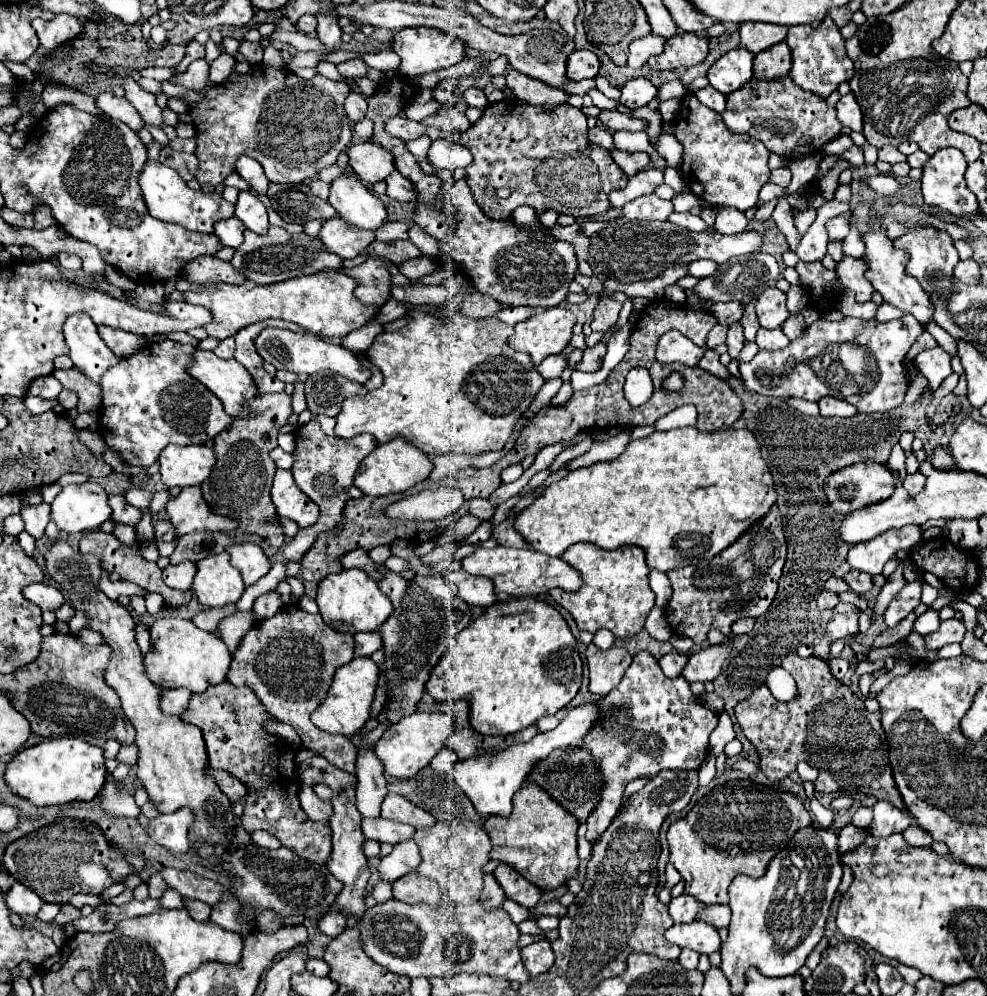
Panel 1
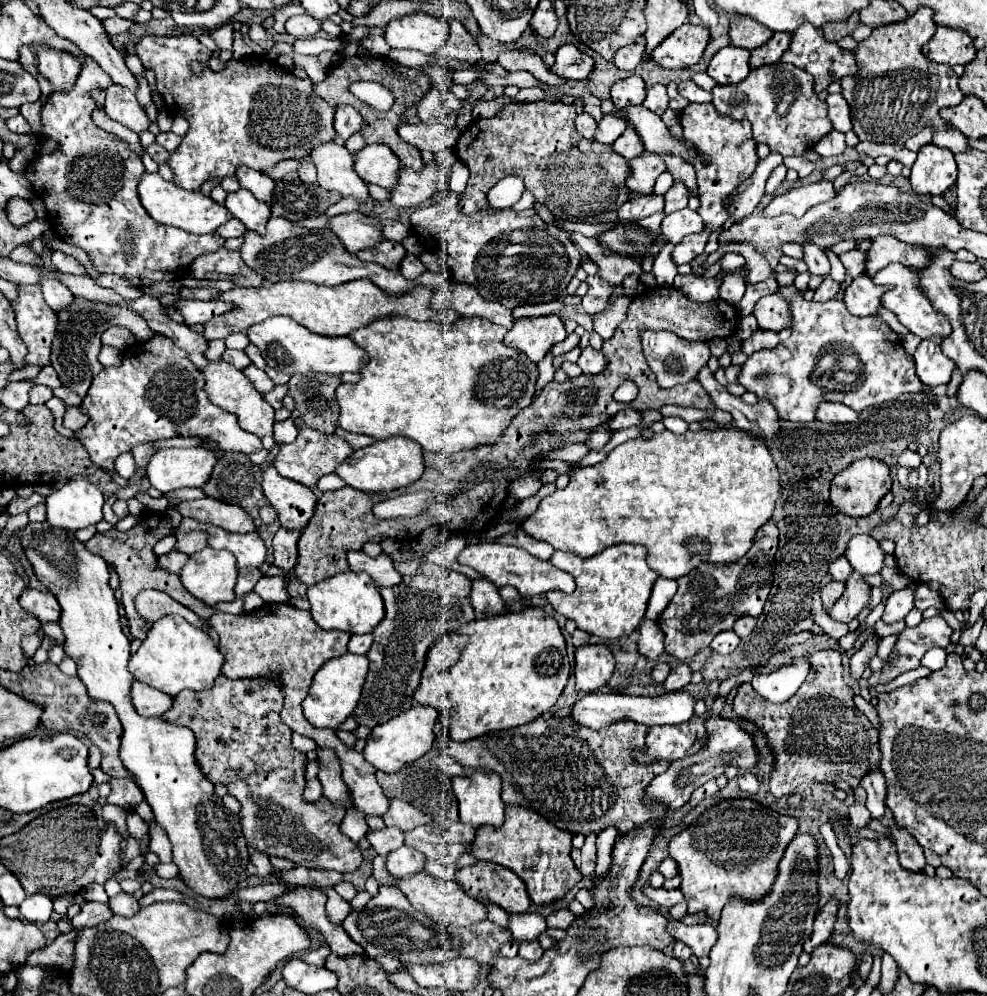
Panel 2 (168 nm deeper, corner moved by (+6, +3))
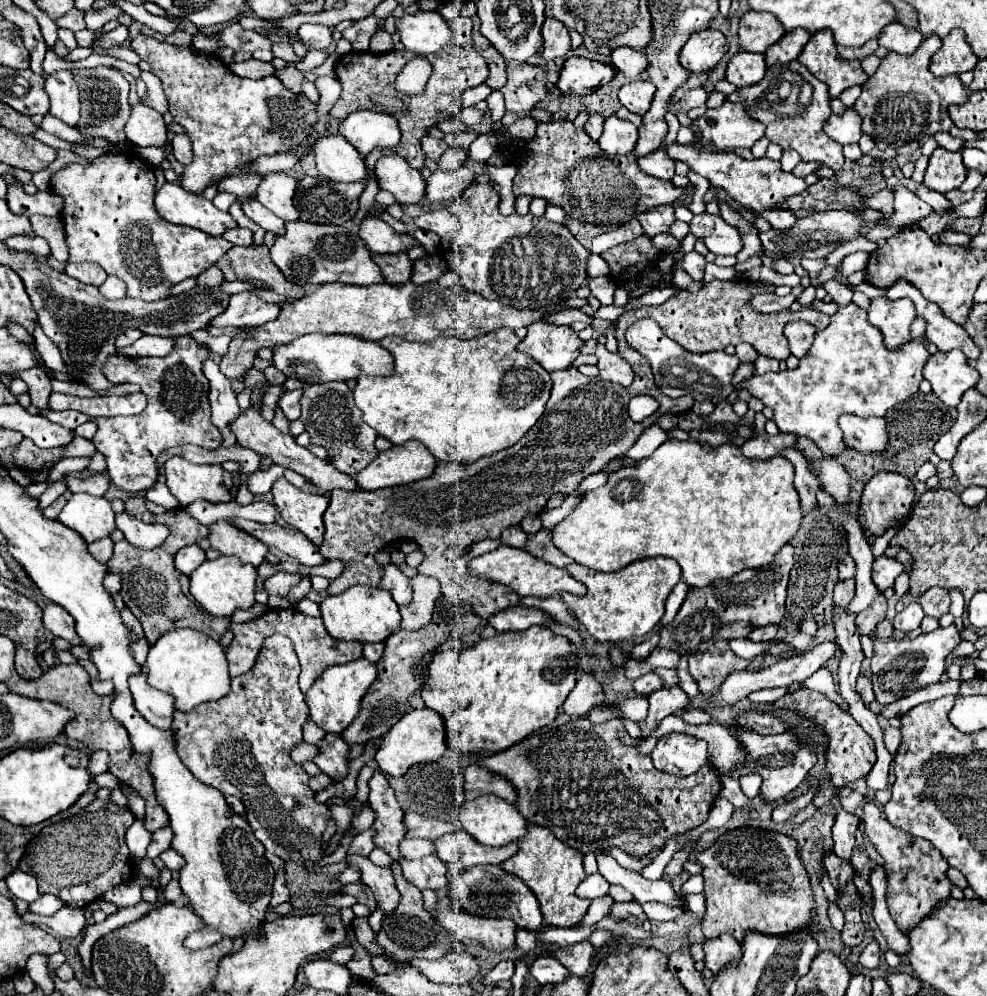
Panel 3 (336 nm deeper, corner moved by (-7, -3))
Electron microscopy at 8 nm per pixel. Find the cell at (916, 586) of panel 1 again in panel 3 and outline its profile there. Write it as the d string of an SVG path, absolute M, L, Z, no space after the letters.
M914 602L914 604L906 606L900 614L896 614L894 620L892 620L892 624L894 624L896 630L910 632L910 630L916 630L916 628L920 626L920 622L922 622L924 616L926 616L926 614L924 614L922 606L920 606L918 602Z

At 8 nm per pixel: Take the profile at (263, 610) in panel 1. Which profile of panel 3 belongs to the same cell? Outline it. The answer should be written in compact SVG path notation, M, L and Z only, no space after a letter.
M304 576L290 592L288 592L288 598L292 598L292 600L302 600L308 592L310 592L310 588L312 588L312 584L310 584L310 578L308 576Z

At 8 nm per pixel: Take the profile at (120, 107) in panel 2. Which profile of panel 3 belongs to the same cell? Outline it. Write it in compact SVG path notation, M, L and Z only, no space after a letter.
M136 104L132 106L130 120L126 124L126 138L134 146L156 146L164 148L166 144L166 124L162 120L162 114L156 110Z

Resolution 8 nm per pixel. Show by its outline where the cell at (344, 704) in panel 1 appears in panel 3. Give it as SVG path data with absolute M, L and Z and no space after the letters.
M358 658L348 664L326 668L314 680L314 686L310 686L310 690L304 696L304 700L310 708L310 720L314 724L318 724L324 732L340 734L356 718L360 700L366 694L366 690L370 688L370 682L374 682L374 678L376 678L376 666L372 662L368 662L366 658Z

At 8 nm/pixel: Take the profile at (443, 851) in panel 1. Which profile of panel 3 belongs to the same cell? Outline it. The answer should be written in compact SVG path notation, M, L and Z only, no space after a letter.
M394 862L392 866L394 866L392 872L396 874L396 888L402 894L402 900L394 910L394 914L390 918L388 916L384 918L384 928L376 936L376 942L398 962L410 962L412 958L426 958L426 960L442 958L442 954L446 954L456 946L456 940L430 918L430 912L422 906L420 890L412 886L408 880L404 880L404 876L400 876L398 862Z

